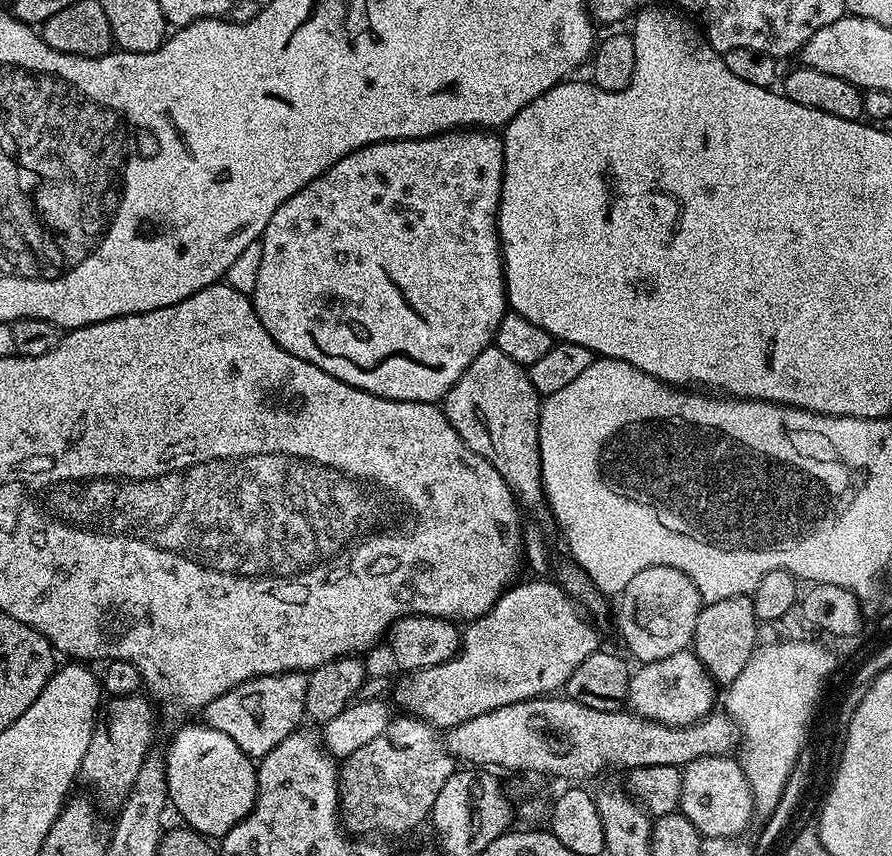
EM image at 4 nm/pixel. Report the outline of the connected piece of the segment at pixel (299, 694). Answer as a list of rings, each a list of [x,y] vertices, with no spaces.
[[[283,672],[247,680],[226,690],[226,694],[218,694],[218,698],[214,698],[214,702],[207,704],[202,709],[203,723],[207,724],[209,728],[222,730],[228,736],[232,736],[234,742],[238,742],[238,746],[247,756],[253,758],[265,756],[270,754],[270,750],[274,750],[274,746],[278,746],[278,742],[282,742],[290,733],[301,727],[300,719],[303,721],[306,716],[304,699],[307,685],[308,677],[303,672]]]

